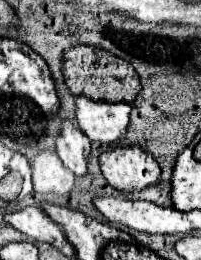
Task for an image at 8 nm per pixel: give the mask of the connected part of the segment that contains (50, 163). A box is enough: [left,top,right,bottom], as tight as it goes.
[32,152,74,196]

